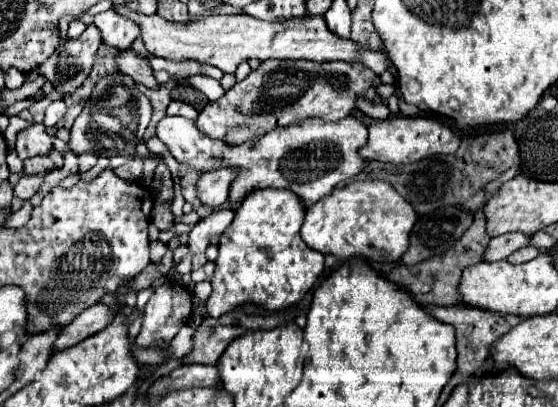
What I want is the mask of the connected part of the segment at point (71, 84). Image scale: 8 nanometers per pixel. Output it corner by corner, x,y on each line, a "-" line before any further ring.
92,23
78,39
68,39
62,53
52,53
52,57
40,65
40,75
52,81
62,95
72,93
88,77
100,43
100,29

